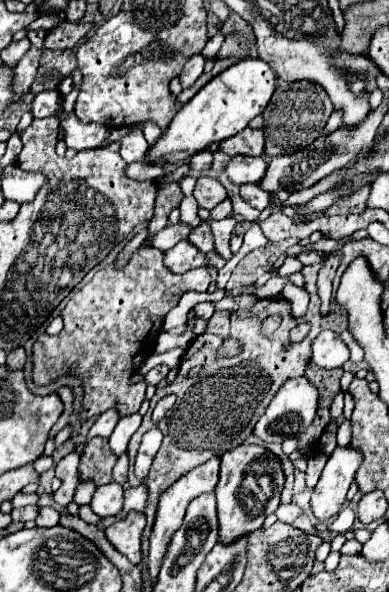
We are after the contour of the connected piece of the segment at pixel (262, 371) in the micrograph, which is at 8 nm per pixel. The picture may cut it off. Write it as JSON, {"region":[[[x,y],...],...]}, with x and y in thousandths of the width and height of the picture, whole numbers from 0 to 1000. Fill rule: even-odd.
{"region":[[[810,446],[774,453],[774,463],[784,466],[784,490],[789,490],[794,500],[799,500],[794,520],[789,520],[789,527],[784,527],[779,537],[753,537],[753,534],[743,530],[743,510],[717,510],[717,507],[671,507],[676,514],[661,520],[661,527],[650,527],[650,520],[630,520],[630,524],[599,527],[599,530],[594,530],[594,571],[625,574],[630,591],[625,591],[614,601],[599,601],[599,605],[563,605],[563,601],[558,601],[558,591],[563,591],[563,584],[573,581],[573,571],[527,561],[527,564],[506,568],[506,571],[486,581],[486,588],[481,588],[481,595],[476,595],[476,601],[470,601],[470,608],[465,608],[465,618],[460,618],[460,628],[455,628],[450,645],[424,655],[424,666],[419,666],[419,669],[450,666],[455,676],[450,676],[450,682],[424,696],[424,703],[419,703],[419,709],[414,709],[409,716],[398,716],[398,713],[388,709],[388,696],[393,696],[398,682],[404,682],[414,672],[404,672],[404,666],[393,669],[383,696],[368,703],[368,713],[362,713],[357,726],[342,733],[342,740],[337,740],[337,747],[332,747],[332,818],[337,818],[337,821],[373,818],[373,821],[383,824],[383,851],[378,851],[378,861],[373,861],[378,892],[373,892],[373,902],[368,902],[368,949],[362,949],[362,966],[368,966],[368,970],[373,970],[368,953],[373,953],[373,943],[378,943],[378,905],[383,905],[388,889],[393,889],[393,882],[398,882],[398,861],[404,861],[409,834],[414,834],[445,811],[455,811],[460,804],[470,804],[470,801],[486,797],[491,791],[501,791],[501,787],[532,780],[537,774],[568,770],[568,767],[578,767],[578,764],[609,757],[614,750],[625,750],[625,743],[650,730],[650,720],[661,716],[661,709],[671,706],[671,699],[676,699],[681,689],[692,686],[697,672],[712,666],[712,659],[717,659],[743,639],[769,639],[769,635],[779,635],[784,618],[789,618],[789,605],[794,605],[794,584],[799,584],[805,571],[810,571],[825,557],[841,557],[841,554],[856,557],[856,561],[882,561],[882,557],[892,557],[897,537],[892,537],[887,524],[877,524],[877,517],[866,517],[861,510],[851,514],[851,530],[846,530],[846,534],[825,534],[825,530],[820,530],[825,503],[815,500],[815,456],[820,456],[820,449],[810,449]],[[707,527],[728,534],[728,544],[722,544],[722,551],[717,551],[697,568],[676,568],[666,554],[671,554],[676,541],[681,541],[686,534],[707,530]],[[774,544],[794,544],[794,547],[799,547],[794,564],[779,571],[779,578],[748,581],[743,591],[733,591],[728,581],[743,578],[743,557],[758,554],[774,547]],[[491,622],[512,622],[512,632],[506,632],[506,635],[486,635]],[[393,720],[404,720],[404,723],[419,730],[424,740],[419,740],[419,750],[414,750],[414,757],[409,757],[409,764],[404,764],[393,784],[388,784],[388,794],[383,794],[378,807],[373,807],[373,811],[357,811],[357,807],[342,801],[347,767],[352,767],[352,757],[357,757],[357,750],[362,750],[362,736],[368,736],[378,726],[388,726]]]}

